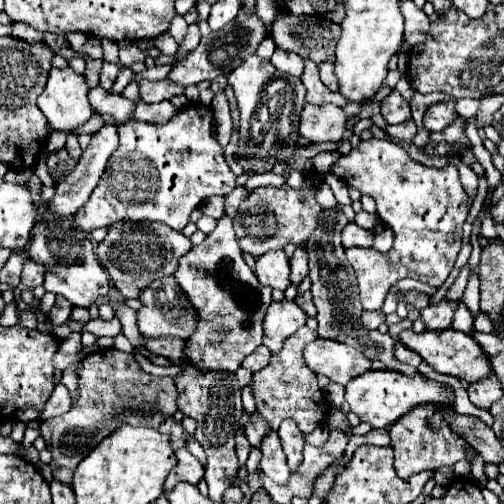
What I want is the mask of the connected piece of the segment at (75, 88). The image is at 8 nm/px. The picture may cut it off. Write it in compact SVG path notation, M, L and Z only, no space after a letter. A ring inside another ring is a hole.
M69 66L49 70L49 78L43 94L37 98L37 106L53 130L65 132L73 132L93 114L93 108L87 100L85 78Z

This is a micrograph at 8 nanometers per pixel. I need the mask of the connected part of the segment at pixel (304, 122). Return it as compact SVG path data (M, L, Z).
M305 104L301 112L299 136L303 136L309 142L339 142L345 124L347 124L347 114L339 106Z

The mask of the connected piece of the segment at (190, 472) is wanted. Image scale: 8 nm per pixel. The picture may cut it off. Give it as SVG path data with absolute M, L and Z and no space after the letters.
M187 448L175 450L175 456L177 456L177 466L169 472L165 488L171 488L171 484L177 484L179 480L189 482L189 484L197 484L205 472L203 464Z

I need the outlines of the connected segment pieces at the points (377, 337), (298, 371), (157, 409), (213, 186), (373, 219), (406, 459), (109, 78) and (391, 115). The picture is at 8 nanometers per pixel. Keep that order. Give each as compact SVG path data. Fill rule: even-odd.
M325 210L323 216L319 218L319 228L313 232L313 236L307 242L307 254L309 254L309 276L313 280L311 284L311 294L313 302L317 306L317 322L319 322L319 338L325 340L335 340L349 344L353 348L359 348L361 352L367 352L371 360L381 360L387 364L389 370L403 372L405 376L415 376L419 374L417 368L407 368L407 364L399 364L399 360L393 356L393 346L395 340L389 334L379 334L379 332L369 332L361 324L361 302L359 302L359 288L357 288L357 278L353 268L347 264L345 258L345 248L341 244L341 230L347 226L347 216L337 210Z
M307 326L299 328L283 346L281 352L273 354L269 364L253 374L251 392L257 402L257 412L267 420L275 431L285 418L293 418L299 428L303 428L303 434L313 432L319 424L325 422L329 404L325 398L325 392L317 386L317 376L307 368L303 360L303 348L317 338L315 330L309 330Z
M99 348L85 356L79 370L77 394L81 398L81 406L73 404L67 414L45 420L39 428L47 442L47 450L53 454L49 464L53 478L67 484L71 484L71 476L79 460L83 460L83 456L87 456L117 428L125 424L159 428L169 416L177 412L177 392L173 380L145 374L135 362L133 354L125 354L115 348Z
M201 102L187 104L165 124L129 120L119 128L119 148L101 176L89 200L75 212L75 224L83 232L109 228L123 220L155 220L183 230L191 212L207 198L229 194L235 188L235 174L223 158L223 148L213 136L213 110ZM155 196L155 202L149 200Z
M357 212L357 216L355 216L355 222L359 224L359 226L363 226L363 228L375 228L377 224L379 224L379 218L375 216L375 214L369 214L369 212Z
M431 404L413 408L411 412L403 414L395 424L391 424L389 436L391 436L391 448L395 452L393 466L399 478L407 478L423 470L439 470L465 458L465 440L459 438L455 432L451 432L449 424L443 420L443 414Z
M103 64L103 72L101 72L101 86L105 88L105 90L113 90L113 84L115 84L115 78L117 78L117 72L119 72L119 68L115 66L115 64Z
M393 88L391 94L381 102L381 116L389 122L389 124L401 124L405 120L411 118L409 112L409 104L403 100L403 96Z

